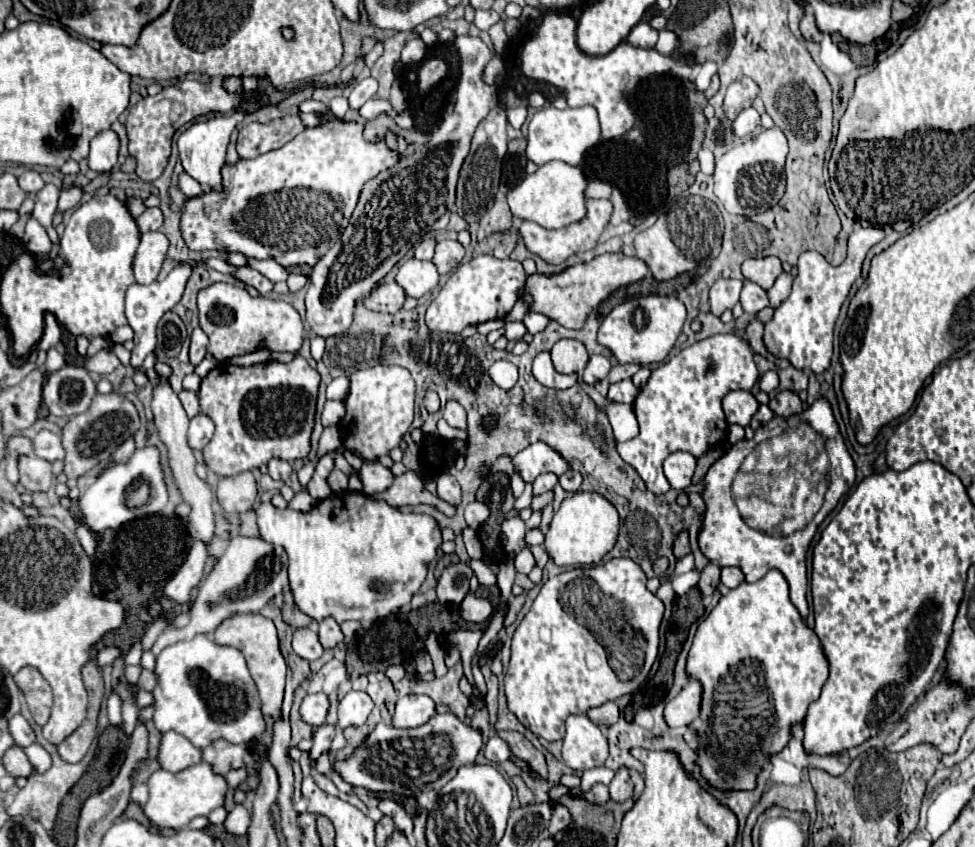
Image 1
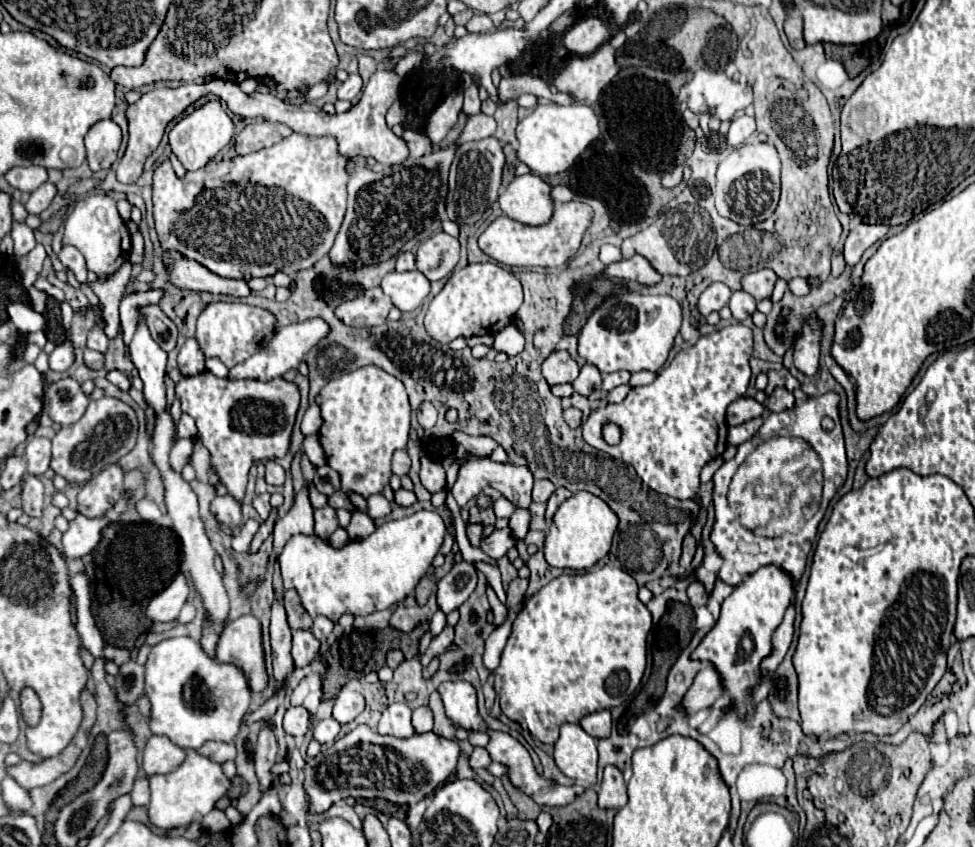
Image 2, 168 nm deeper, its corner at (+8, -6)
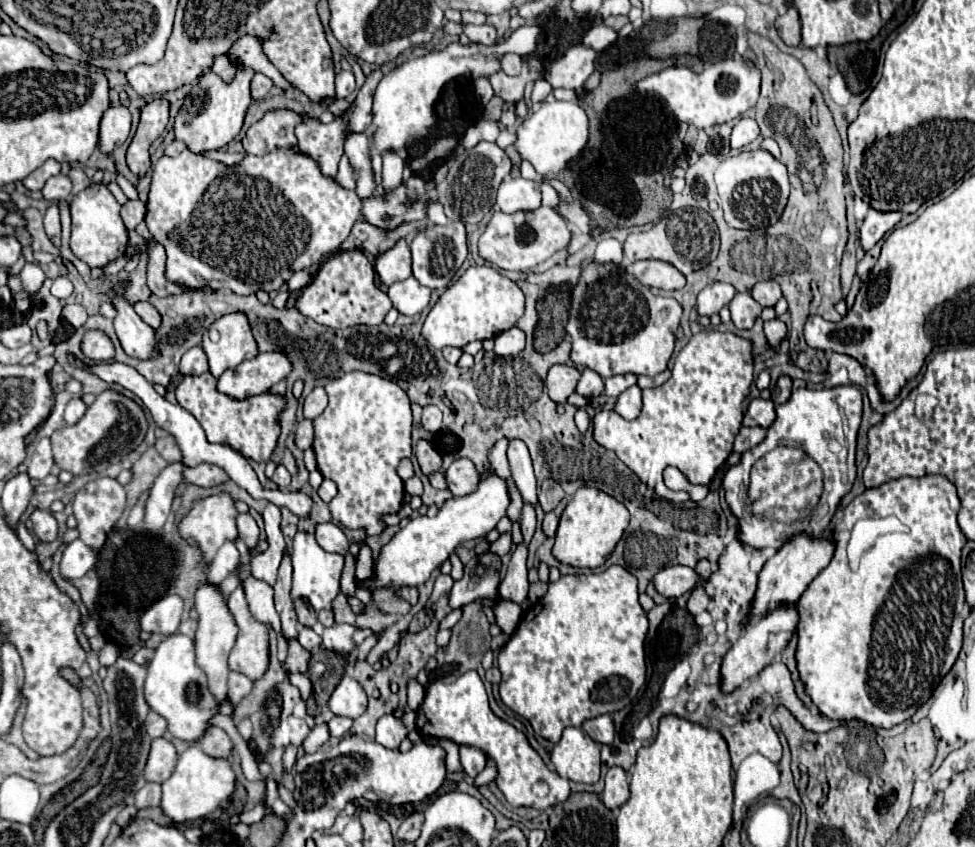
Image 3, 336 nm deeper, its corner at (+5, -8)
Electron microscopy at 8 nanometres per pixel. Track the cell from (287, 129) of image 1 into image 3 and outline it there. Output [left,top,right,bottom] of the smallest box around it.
[243,108,305,156]

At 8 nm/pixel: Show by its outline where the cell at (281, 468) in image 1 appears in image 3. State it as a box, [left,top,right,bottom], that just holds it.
[271,464,291,490]

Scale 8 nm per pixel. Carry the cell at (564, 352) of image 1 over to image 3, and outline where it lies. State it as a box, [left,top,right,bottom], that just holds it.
[545,364,581,404]

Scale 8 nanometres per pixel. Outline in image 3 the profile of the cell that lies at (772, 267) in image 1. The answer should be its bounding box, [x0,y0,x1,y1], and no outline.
[751,280,781,306]

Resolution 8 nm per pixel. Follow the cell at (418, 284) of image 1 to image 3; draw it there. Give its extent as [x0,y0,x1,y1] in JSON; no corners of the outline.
[389,276,431,316]

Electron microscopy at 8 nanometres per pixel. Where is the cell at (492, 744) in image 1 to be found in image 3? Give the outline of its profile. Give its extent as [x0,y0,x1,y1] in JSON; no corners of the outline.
[459,746,487,778]

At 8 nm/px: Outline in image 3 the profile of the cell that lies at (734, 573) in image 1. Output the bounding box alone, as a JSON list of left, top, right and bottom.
[653,566,699,598]

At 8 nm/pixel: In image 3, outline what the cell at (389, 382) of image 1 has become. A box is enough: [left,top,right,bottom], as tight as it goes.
[313,372,411,536]

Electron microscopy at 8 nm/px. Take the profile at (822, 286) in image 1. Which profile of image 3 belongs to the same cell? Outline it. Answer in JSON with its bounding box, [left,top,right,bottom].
[861,210,903,250]

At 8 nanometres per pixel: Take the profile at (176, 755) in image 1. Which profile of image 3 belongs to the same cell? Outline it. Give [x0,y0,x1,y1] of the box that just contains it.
[145,738,177,782]

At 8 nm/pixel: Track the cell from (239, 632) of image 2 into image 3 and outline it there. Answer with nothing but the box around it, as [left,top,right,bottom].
[227,586,269,680]

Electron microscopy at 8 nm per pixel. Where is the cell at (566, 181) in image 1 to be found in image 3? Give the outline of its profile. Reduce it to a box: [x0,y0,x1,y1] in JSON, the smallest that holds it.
[497,178,541,212]

